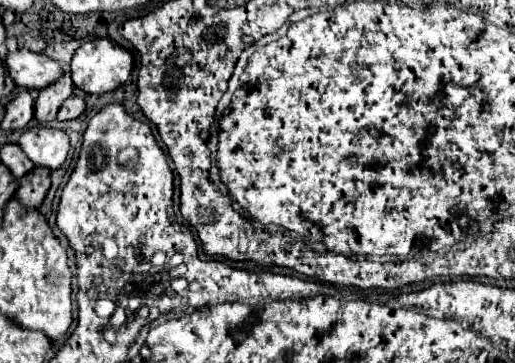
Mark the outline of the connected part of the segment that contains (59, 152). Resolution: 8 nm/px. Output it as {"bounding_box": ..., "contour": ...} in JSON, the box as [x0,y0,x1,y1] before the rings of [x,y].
{"bounding_box":[19,126,69,168],"contour":[[[29,126],[19,138],[19,146],[35,166],[59,168],[69,152],[69,138],[63,130],[49,126]]]}

